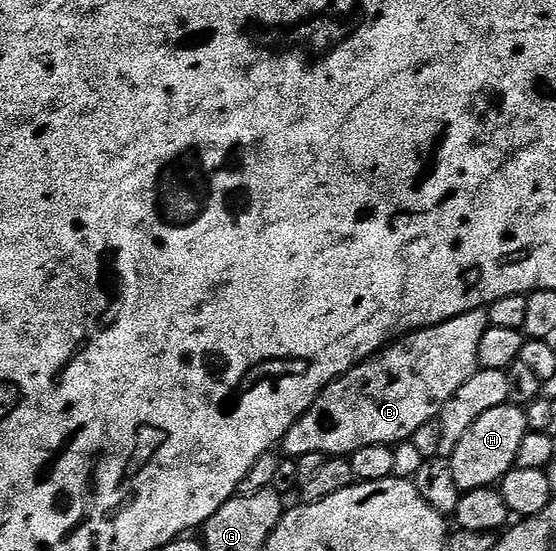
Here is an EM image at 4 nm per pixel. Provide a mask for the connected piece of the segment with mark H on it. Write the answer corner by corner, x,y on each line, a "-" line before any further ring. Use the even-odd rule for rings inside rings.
508,402
493,406
493,410
481,414
481,418
477,418
477,422
465,430
461,442
457,442
449,457
453,466
453,479
457,481
460,493
498,485
503,476
515,467
517,450
528,430
527,413
520,405

